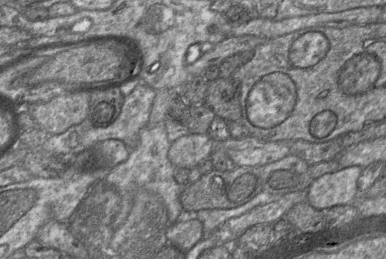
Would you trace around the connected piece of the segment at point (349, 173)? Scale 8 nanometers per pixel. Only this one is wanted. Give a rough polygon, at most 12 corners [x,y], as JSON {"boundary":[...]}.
{"boundary":[[363,167],[314,179],[307,202],[318,210],[353,203]]}

